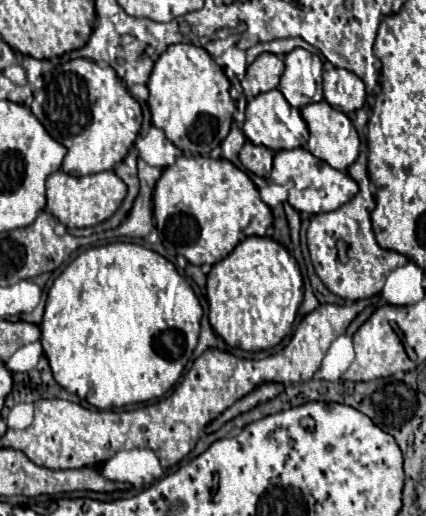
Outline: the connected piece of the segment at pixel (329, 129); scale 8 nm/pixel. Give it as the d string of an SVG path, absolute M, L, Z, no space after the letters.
M325 100L301 108L301 116L309 124L309 152L319 160L325 160L329 166L345 172L359 156L359 136L353 136L351 120L341 110L329 106Z

